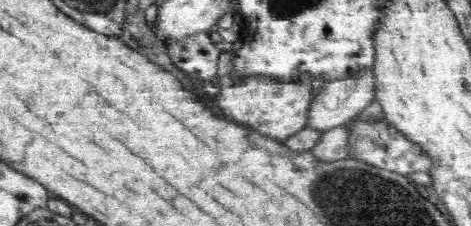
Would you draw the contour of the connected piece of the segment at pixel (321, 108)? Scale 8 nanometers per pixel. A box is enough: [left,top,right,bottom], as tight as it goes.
[307,67,376,131]

